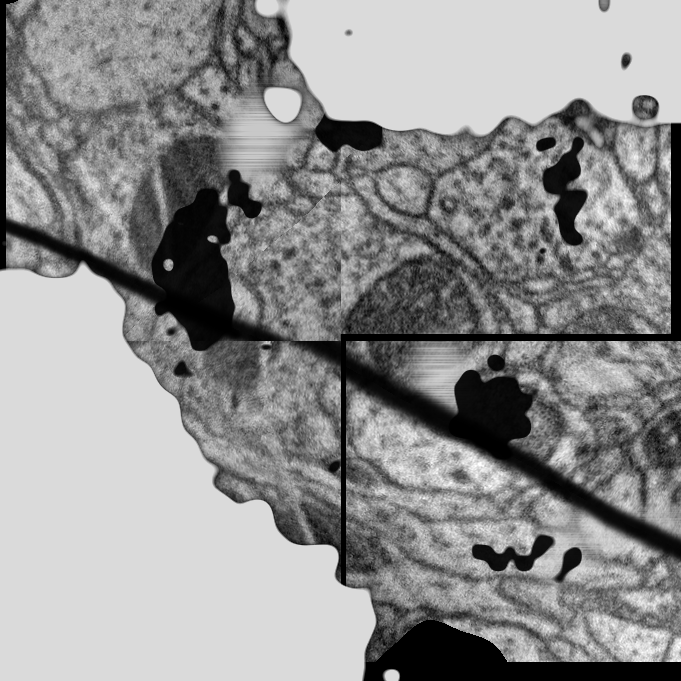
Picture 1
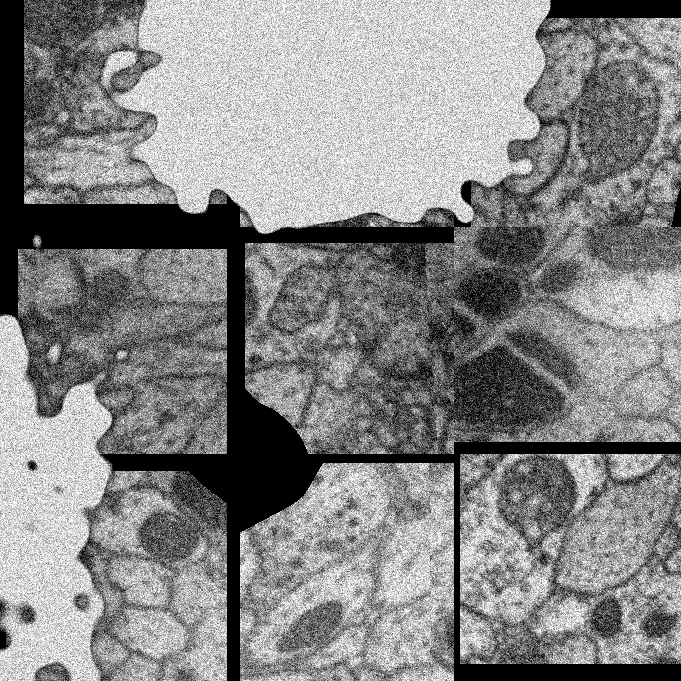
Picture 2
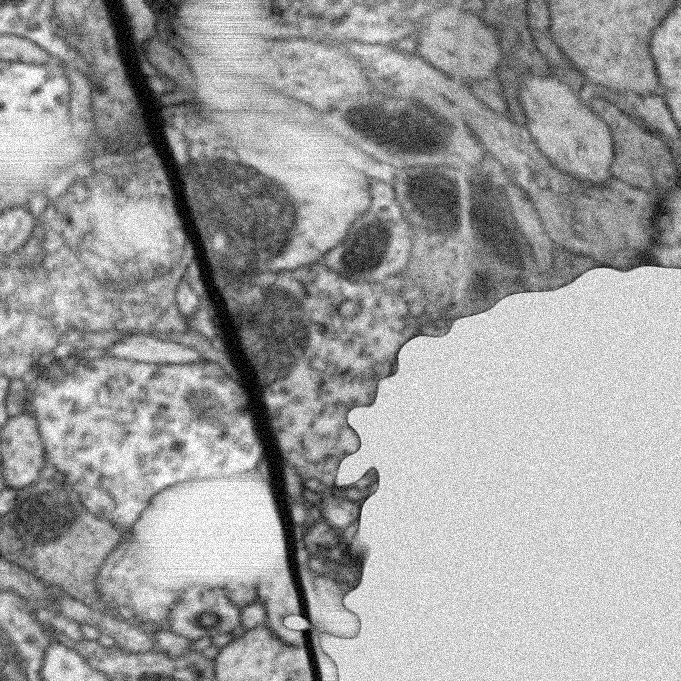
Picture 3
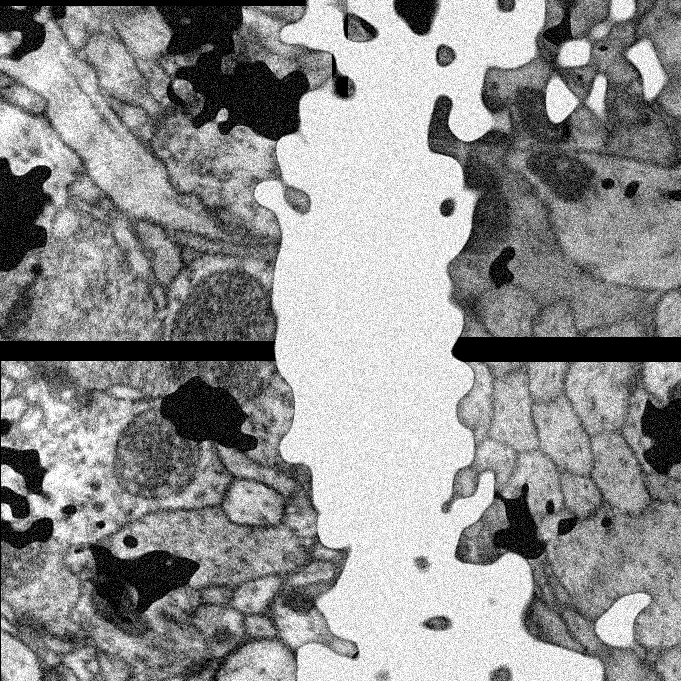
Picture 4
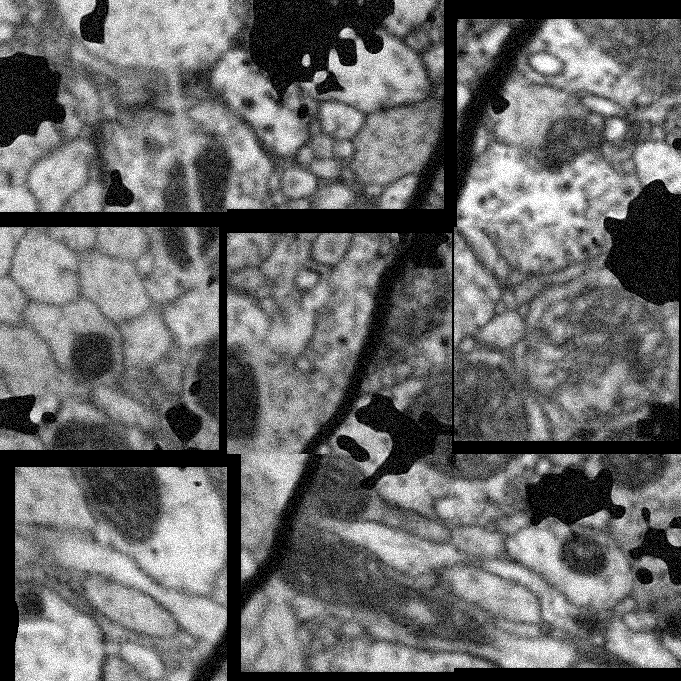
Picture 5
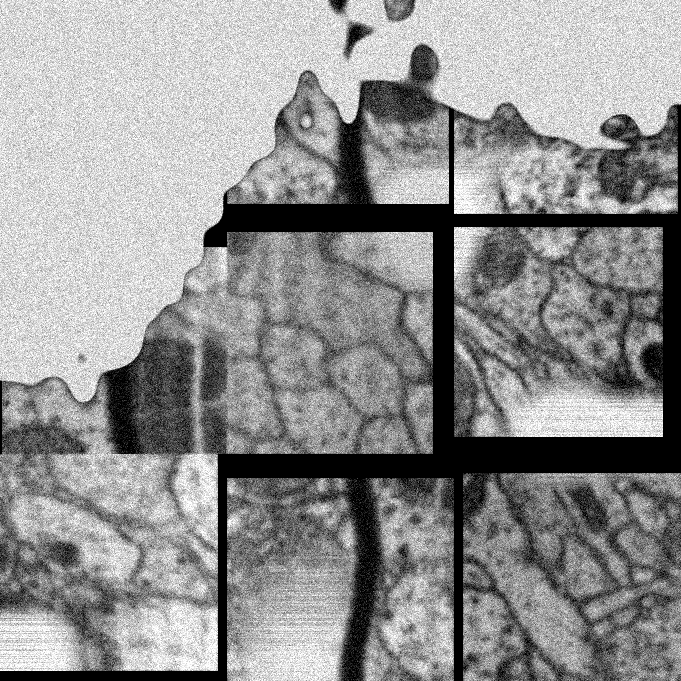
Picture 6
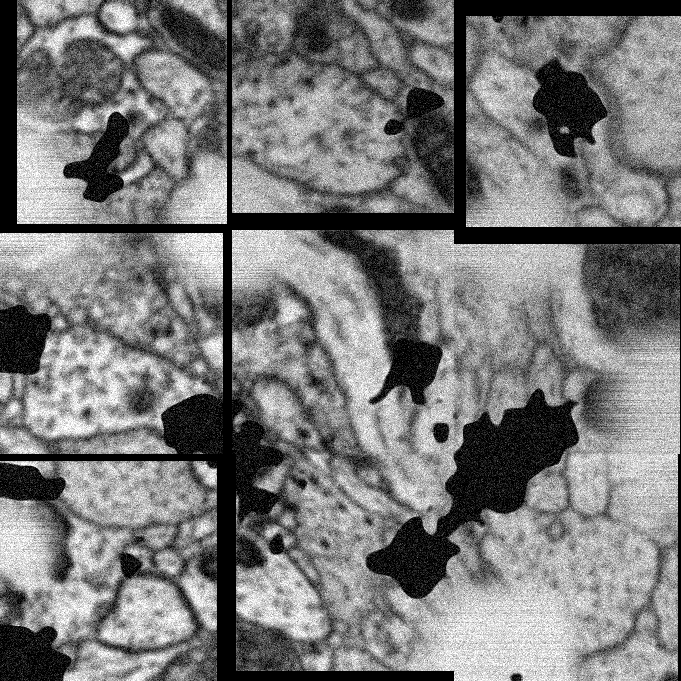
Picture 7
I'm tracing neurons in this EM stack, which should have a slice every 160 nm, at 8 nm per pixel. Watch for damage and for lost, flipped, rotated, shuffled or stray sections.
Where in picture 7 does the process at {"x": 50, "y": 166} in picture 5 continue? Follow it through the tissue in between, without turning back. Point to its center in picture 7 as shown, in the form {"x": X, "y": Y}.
{"x": 550, "y": 492}

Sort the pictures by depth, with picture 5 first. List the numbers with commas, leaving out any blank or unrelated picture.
5, 1, 3, 6, 4, 2, 7

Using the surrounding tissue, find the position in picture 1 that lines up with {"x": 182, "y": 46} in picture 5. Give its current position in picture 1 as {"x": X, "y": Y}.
{"x": 152, "y": 71}

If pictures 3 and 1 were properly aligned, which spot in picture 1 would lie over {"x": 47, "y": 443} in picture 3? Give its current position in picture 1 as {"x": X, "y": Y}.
{"x": 610, "y": 161}

